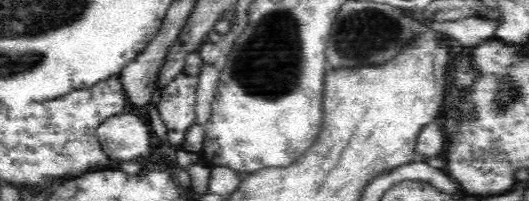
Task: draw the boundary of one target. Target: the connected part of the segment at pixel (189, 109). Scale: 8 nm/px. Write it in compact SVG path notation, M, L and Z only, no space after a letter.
M180 76L167 82L156 103L156 112L163 120L171 148L179 155L187 141L188 130L197 124L195 113L200 76Z

